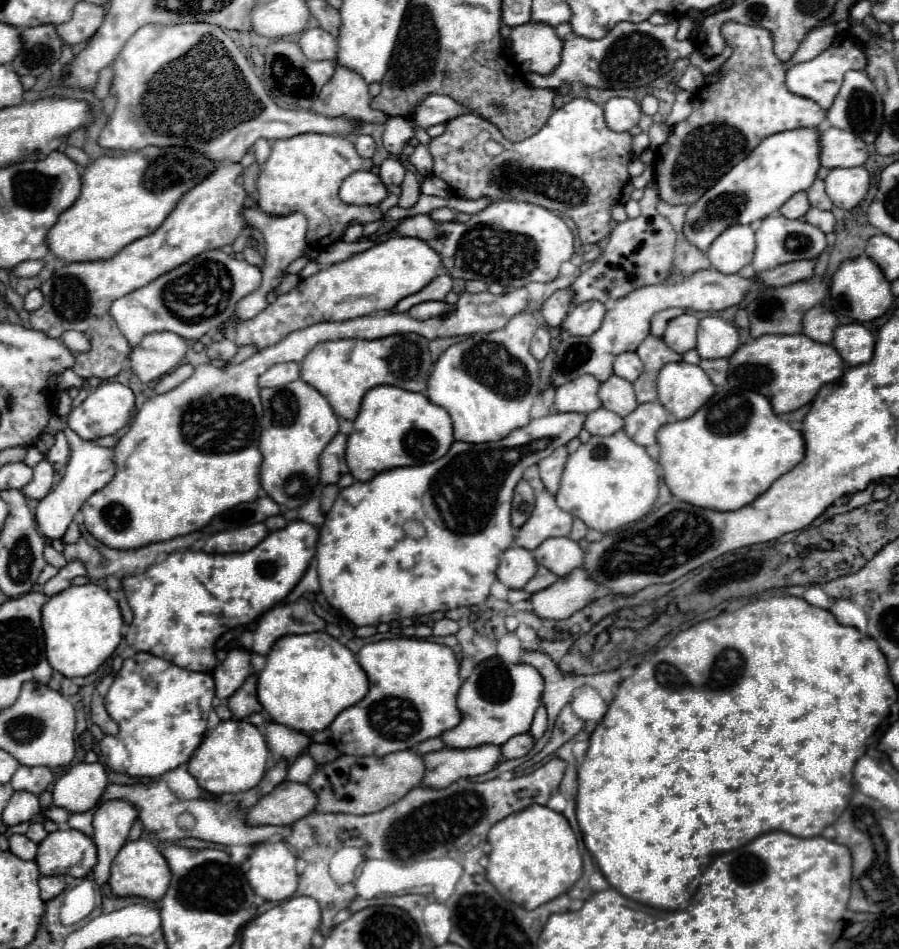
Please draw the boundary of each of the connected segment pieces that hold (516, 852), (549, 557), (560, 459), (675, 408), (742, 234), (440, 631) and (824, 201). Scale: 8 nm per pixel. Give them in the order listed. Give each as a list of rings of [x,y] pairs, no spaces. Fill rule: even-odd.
[[[531,804],[525,810],[499,820],[489,830],[489,846],[491,846],[491,852],[489,852],[489,864],[487,864],[487,880],[495,886],[495,890],[505,900],[519,904],[525,910],[535,910],[541,904],[561,896],[579,880],[583,872],[583,860],[577,850],[577,838],[567,818],[541,804]]]
[[[547,538],[537,550],[533,550],[533,558],[553,574],[565,576],[583,564],[583,550],[571,538]]]
[[[561,446],[557,448],[551,456],[543,458],[539,462],[539,472],[541,472],[541,480],[545,484],[545,488],[555,494],[557,488],[559,488],[559,482],[561,482],[561,474],[563,474],[563,468],[565,468],[565,462],[567,462],[567,448]]]
[[[665,364],[657,378],[659,402],[677,418],[693,416],[715,392],[709,376],[695,364]]]
[[[737,224],[723,230],[707,250],[707,258],[713,268],[723,274],[737,274],[751,264],[755,250],[755,232],[751,226]]]
[[[441,618],[435,622],[433,626],[433,636],[449,636],[449,634],[455,634],[459,630],[459,622],[455,620],[449,620],[449,618]]]
[[[819,178],[807,190],[807,196],[809,196],[809,204],[815,206],[815,208],[821,208],[821,210],[831,210],[833,208],[833,202],[829,200],[829,196],[825,192],[825,182],[819,180]]]

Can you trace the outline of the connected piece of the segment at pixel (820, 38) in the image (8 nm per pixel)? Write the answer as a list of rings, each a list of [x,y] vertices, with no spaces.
[[[823,22],[821,26],[813,28],[807,38],[801,42],[799,50],[795,52],[795,56],[791,58],[791,62],[785,64],[785,68],[797,64],[797,62],[807,62],[807,60],[813,60],[817,54],[821,54],[821,50],[827,50],[833,42],[833,38],[837,36],[837,30],[835,30],[835,24],[831,22]]]

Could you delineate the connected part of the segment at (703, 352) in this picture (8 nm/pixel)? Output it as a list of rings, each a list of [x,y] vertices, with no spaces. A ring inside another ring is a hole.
[[[707,316],[699,322],[697,352],[701,358],[729,358],[739,348],[739,332],[733,322]]]

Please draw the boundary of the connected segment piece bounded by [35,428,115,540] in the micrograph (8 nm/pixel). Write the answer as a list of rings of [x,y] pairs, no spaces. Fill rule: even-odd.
[[[65,430],[65,436],[67,436],[67,442],[71,446],[71,458],[65,466],[65,474],[61,478],[61,482],[39,502],[37,506],[37,524],[39,524],[39,530],[43,536],[51,538],[51,540],[59,540],[63,538],[63,534],[67,532],[67,526],[71,524],[73,516],[79,512],[81,504],[91,496],[95,494],[97,490],[101,490],[105,484],[111,482],[113,474],[115,474],[115,464],[113,464],[113,448],[103,448],[103,446],[97,446],[95,442],[87,442],[87,440],[81,440],[73,430]]]

